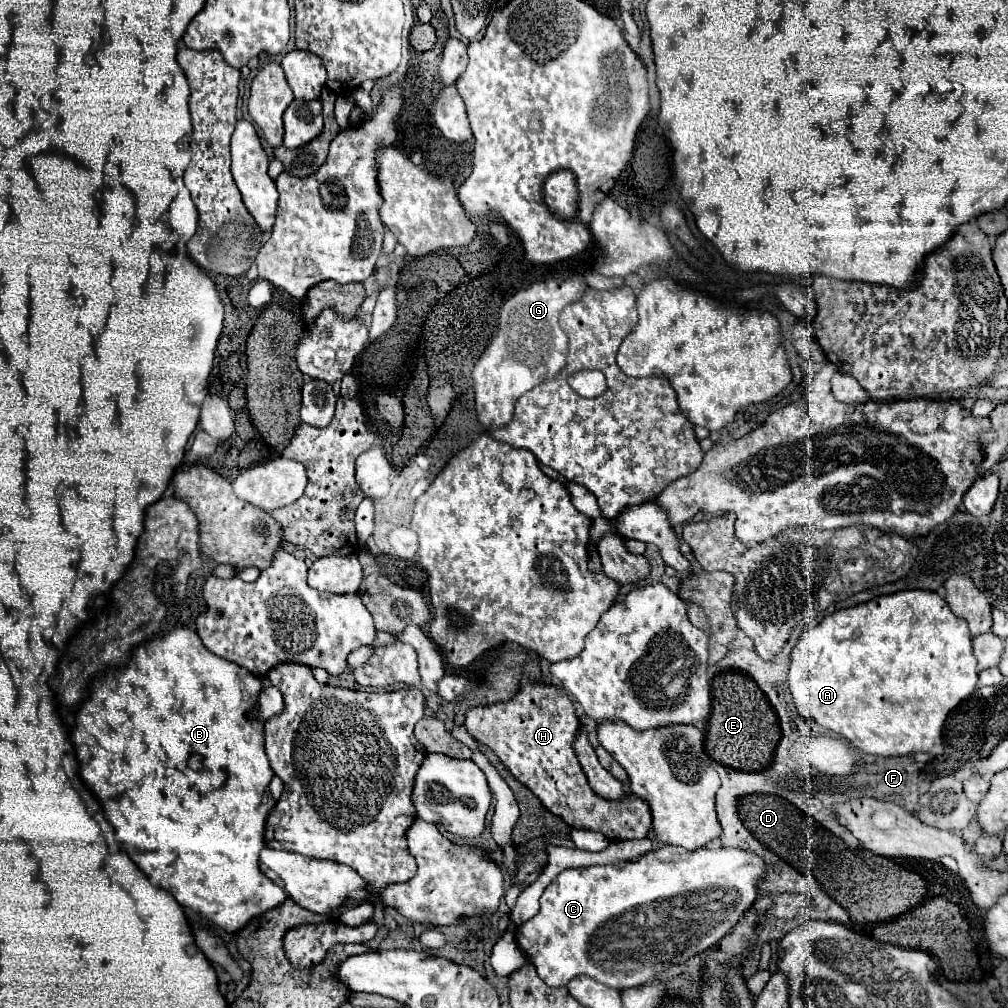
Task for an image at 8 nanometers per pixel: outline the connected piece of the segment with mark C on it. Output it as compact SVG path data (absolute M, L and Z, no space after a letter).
M673 845L649 851L637 861L565 869L543 891L539 913L517 927L517 943L549 987L563 987L573 977L587 975L623 991L655 979L673 965L685 963L727 935L741 919L741 913L757 899L757 885L763 873L765 863L741 849L701 847L687 851Z

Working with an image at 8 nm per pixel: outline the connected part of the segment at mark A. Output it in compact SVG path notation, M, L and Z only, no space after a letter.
M913 589L835 611L817 627L805 631L791 651L787 685L803 717L847 737L863 753L881 757L917 751L941 755L943 723L952 709L975 691L977 661L973 659L965 619L953 615L937 593Z

